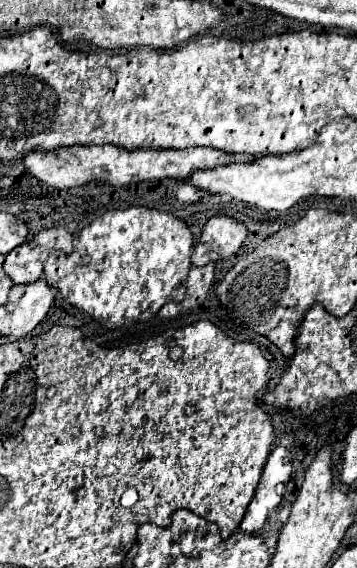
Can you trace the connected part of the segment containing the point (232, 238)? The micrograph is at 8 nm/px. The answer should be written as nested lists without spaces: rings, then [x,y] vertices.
[[[215,215],[205,223],[191,263],[205,265],[209,261],[231,257],[246,238],[247,229],[241,221],[229,215]]]

